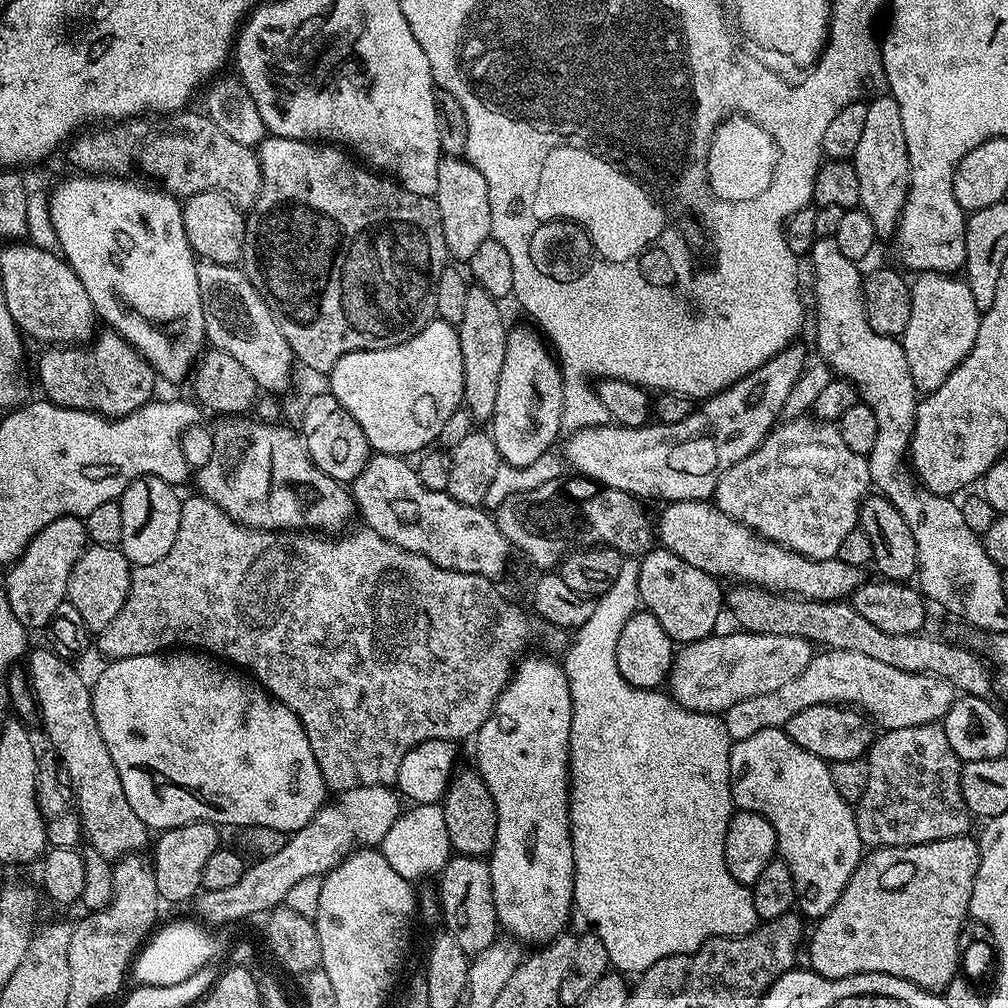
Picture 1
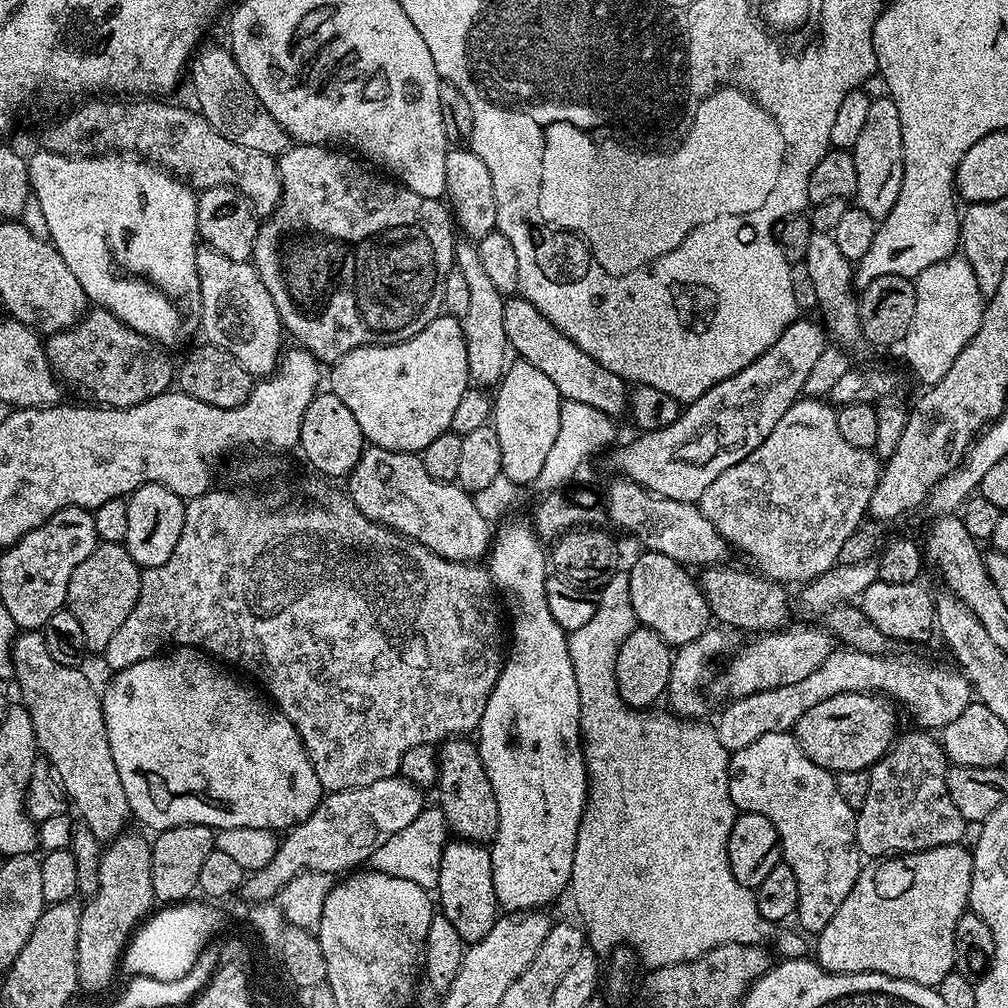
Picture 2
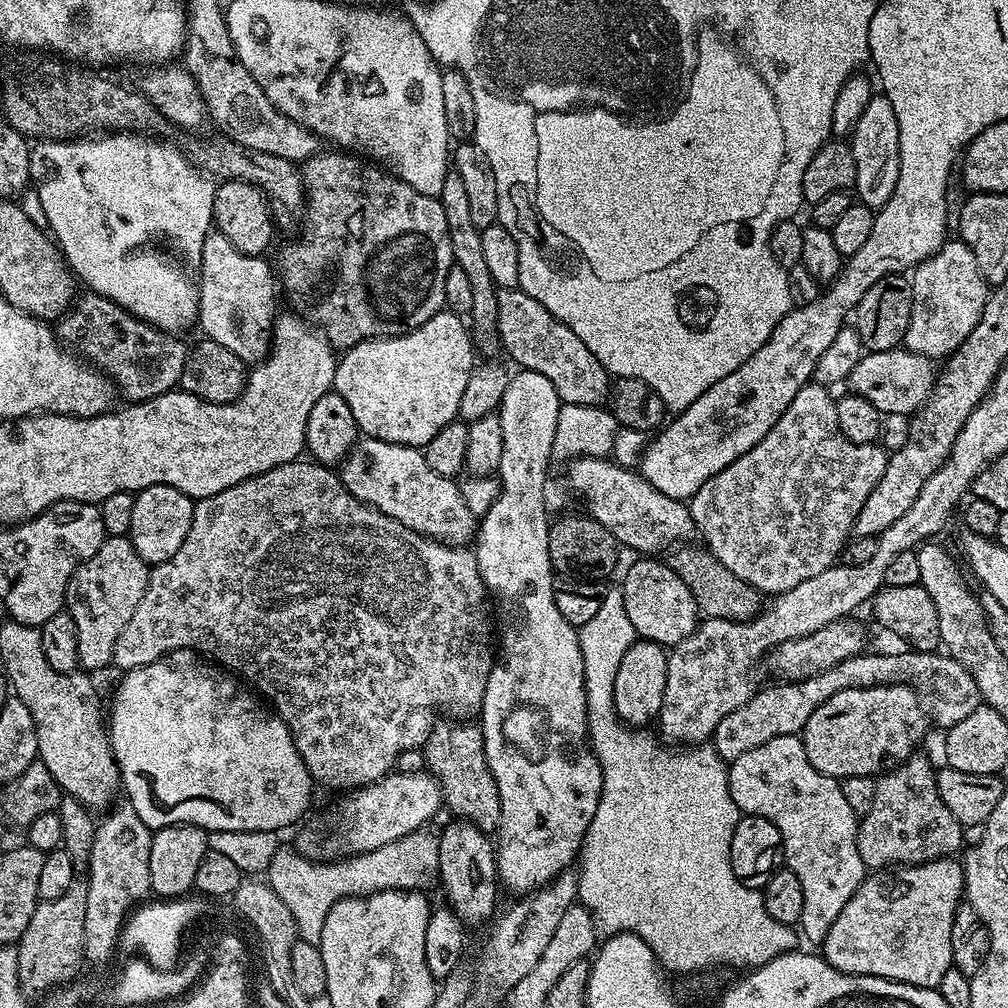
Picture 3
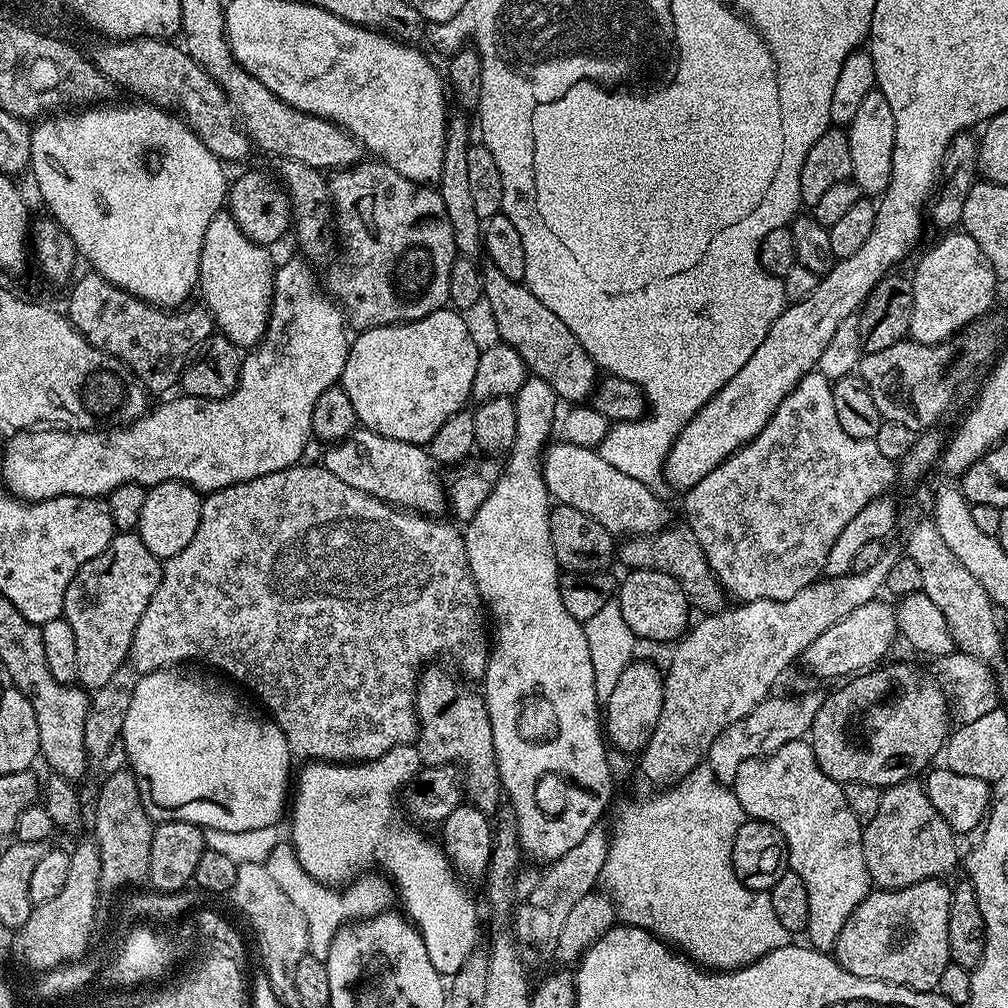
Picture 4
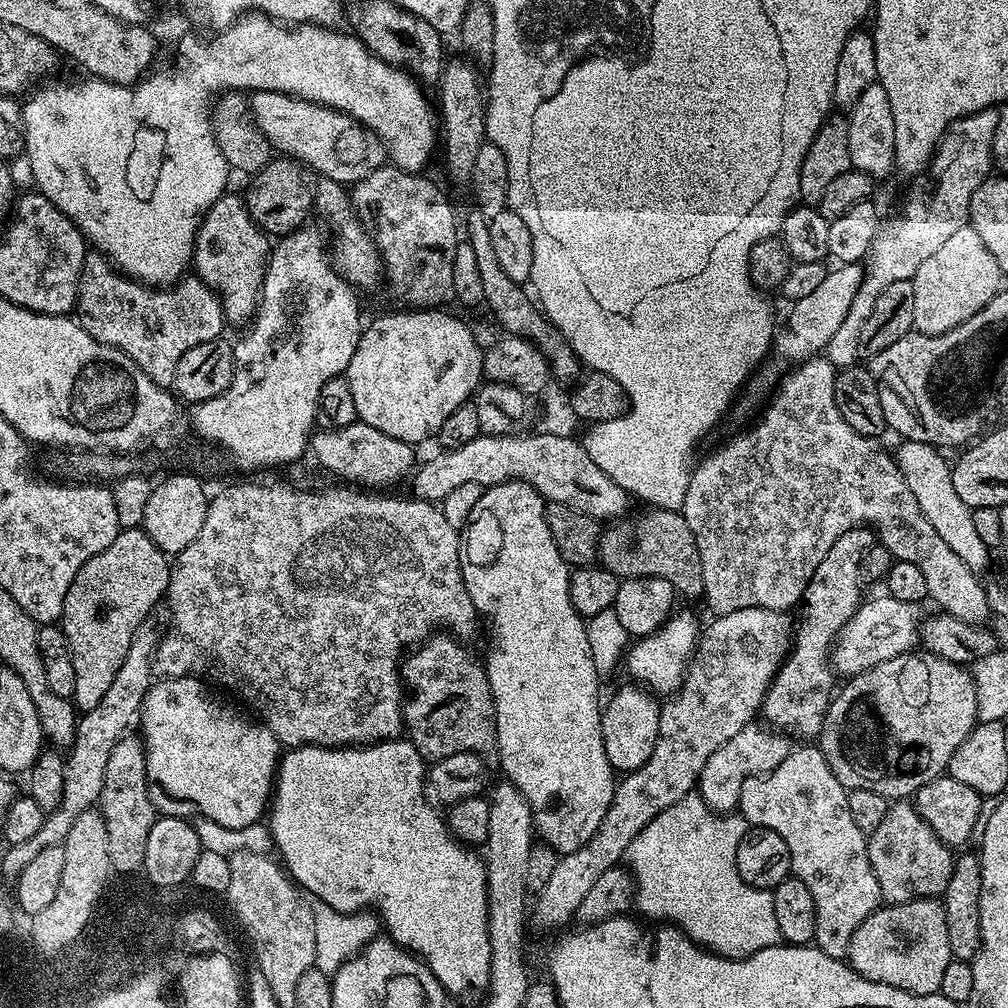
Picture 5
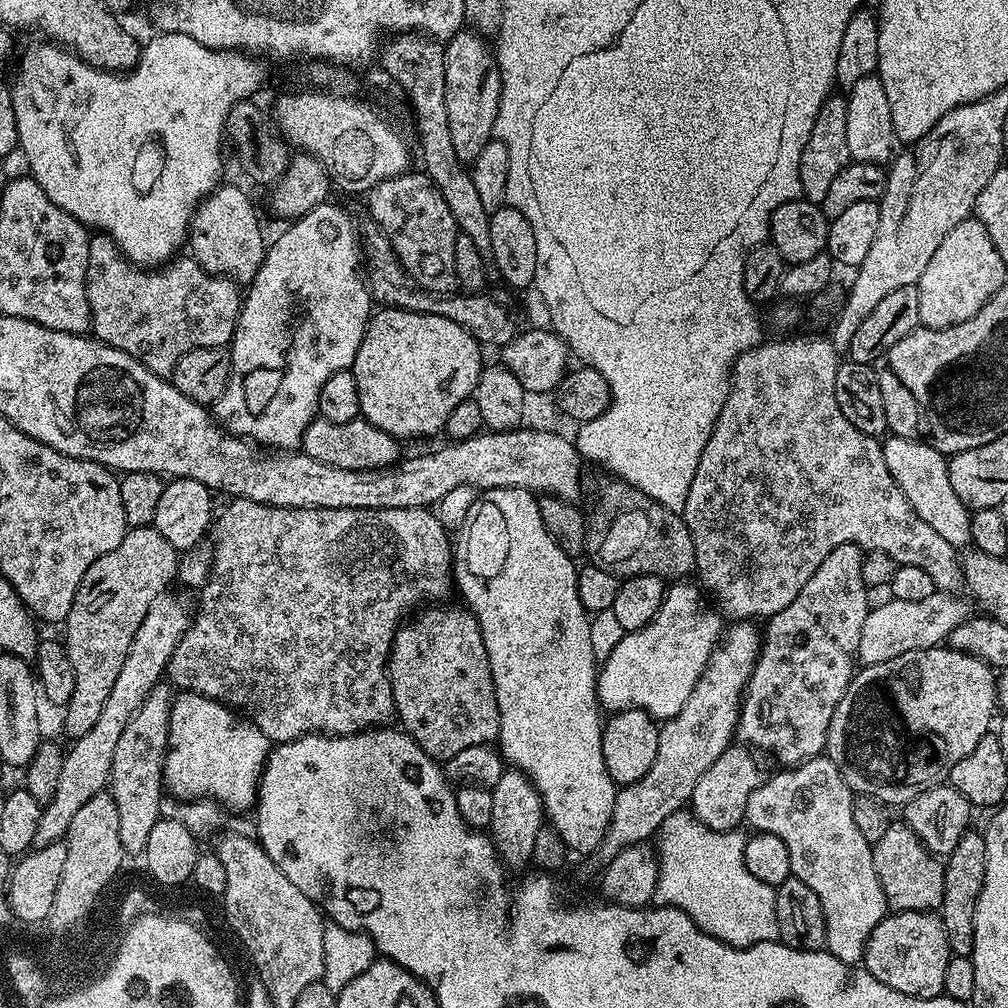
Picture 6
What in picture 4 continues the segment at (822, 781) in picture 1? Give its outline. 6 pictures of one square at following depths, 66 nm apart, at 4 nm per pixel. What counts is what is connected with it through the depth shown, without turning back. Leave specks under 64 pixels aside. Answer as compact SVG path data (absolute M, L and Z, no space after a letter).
M807 739L786 742L786 746L774 750L774 754L769 756L761 756L754 760L744 760L742 766L738 766L738 774L732 779L730 787L735 792L738 802L742 802L745 817L770 822L770 826L777 828L782 834L782 838L786 838L788 868L794 874L798 874L798 878L802 878L802 882L806 886L806 899L810 902L810 918L806 929L807 943L818 952L831 953L838 942L838 934L842 934L842 926L846 926L850 914L854 914L854 910L867 898L870 889L873 887L872 879L868 877L868 871L866 870L866 858L862 854L862 825L860 819L855 816L853 810L850 810L850 806L847 805L843 787L837 780L831 780L818 766L818 762L814 758L814 750Z

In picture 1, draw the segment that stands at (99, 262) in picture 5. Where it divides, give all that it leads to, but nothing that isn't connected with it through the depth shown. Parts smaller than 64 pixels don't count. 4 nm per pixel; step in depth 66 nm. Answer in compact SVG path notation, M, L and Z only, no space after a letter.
M100 330L95 333L91 342L83 346L48 346L43 351L36 364L36 376L40 379L41 390L44 391L41 393L51 404L115 418L129 416L157 395L158 377L150 362L129 340L122 338L117 332Z

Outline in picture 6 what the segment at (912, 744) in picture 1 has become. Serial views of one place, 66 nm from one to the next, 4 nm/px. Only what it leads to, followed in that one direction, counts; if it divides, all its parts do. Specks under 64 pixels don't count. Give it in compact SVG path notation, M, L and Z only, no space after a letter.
M892 822L889 829L886 830L886 834L882 835L876 843L872 844L872 857L874 858L874 870L878 874L878 882L882 882L882 890L884 891L884 897L888 903L889 909L892 912L936 912L942 902L942 894L944 893L944 866L943 863L932 853L926 850L926 846L920 839L914 834L914 830L910 830L907 824L903 822Z

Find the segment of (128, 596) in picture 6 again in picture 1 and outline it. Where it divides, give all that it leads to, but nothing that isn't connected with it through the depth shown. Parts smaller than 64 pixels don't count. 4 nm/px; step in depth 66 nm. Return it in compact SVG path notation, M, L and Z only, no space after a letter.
M92 544L84 549L84 552L74 562L74 570L70 570L70 582L68 583L67 603L82 614L82 622L86 622L89 633L99 634L118 618L118 610L126 602L130 594L130 578L133 565L128 563L126 554L119 546L102 546Z

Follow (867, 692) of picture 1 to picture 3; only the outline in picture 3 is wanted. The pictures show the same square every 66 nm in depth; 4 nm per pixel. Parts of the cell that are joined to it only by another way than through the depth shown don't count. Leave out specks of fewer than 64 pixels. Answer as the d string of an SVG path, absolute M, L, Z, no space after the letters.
M940 650L934 652L907 651L880 652L877 656L861 654L854 658L846 658L846 662L838 662L838 666L830 666L830 670L826 670L814 678L779 682L780 684L774 685L773 688L761 687L746 703L738 706L738 710L734 710L734 714L726 714L726 718L722 718L722 722L718 722L716 733L711 738L716 753L725 762L731 762L734 758L738 758L738 754L742 754L746 750L754 750L754 746L762 746L762 742L770 742L770 738L803 733L810 714L814 714L814 710L818 710L818 706L822 706L822 702L826 702L826 698L834 698L834 694L847 688L869 688L875 684L909 684L922 697L931 723L935 727L937 724L941 730L952 728L958 722L962 722L962 718L974 714L974 710L981 707L980 691L974 678L968 673L966 666L959 664L953 656Z

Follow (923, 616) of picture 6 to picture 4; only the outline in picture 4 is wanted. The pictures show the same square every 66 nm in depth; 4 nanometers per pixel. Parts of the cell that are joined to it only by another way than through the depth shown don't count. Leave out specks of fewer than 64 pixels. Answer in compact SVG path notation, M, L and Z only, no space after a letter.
M877 598L866 602L858 606L858 610L850 610L846 618L834 622L830 630L822 630L822 634L818 634L818 638L814 638L810 646L806 646L802 664L814 675L821 676L824 680L837 679L836 681L875 669L885 659L883 656L891 650L892 639L897 639L898 636L893 605L883 604L882 601L883 599Z

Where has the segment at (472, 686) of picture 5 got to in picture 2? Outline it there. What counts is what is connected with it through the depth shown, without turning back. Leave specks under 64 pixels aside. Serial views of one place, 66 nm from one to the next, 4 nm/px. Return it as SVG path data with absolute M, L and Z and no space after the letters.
M449 738L438 748L438 807L446 818L449 829L461 840L473 840L475 844L491 845L498 834L498 798L494 798L494 786L486 778L480 749L468 738Z

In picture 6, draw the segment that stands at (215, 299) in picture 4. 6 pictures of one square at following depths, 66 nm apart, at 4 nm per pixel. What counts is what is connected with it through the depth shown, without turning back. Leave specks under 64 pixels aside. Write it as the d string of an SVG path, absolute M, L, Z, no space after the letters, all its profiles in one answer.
M221 183L204 201L196 208L192 220L188 223L187 247L192 247L191 259L197 260L211 276L226 276L229 280L235 280L237 285L247 286L258 274L258 270L264 261L266 251L266 239L260 229L260 220L256 217L256 208L252 200L236 184Z

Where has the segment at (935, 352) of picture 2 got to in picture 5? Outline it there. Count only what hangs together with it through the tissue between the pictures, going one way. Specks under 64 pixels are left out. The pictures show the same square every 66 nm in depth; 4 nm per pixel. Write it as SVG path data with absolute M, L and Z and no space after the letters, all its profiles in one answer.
M971 226L957 230L927 262L918 266L918 274L911 278L914 286L913 329L927 336L937 336L954 330L954 326L962 326L966 318L974 318L990 298L1002 291L1000 279L1002 273L998 262L994 262L990 250L986 250L975 230Z

